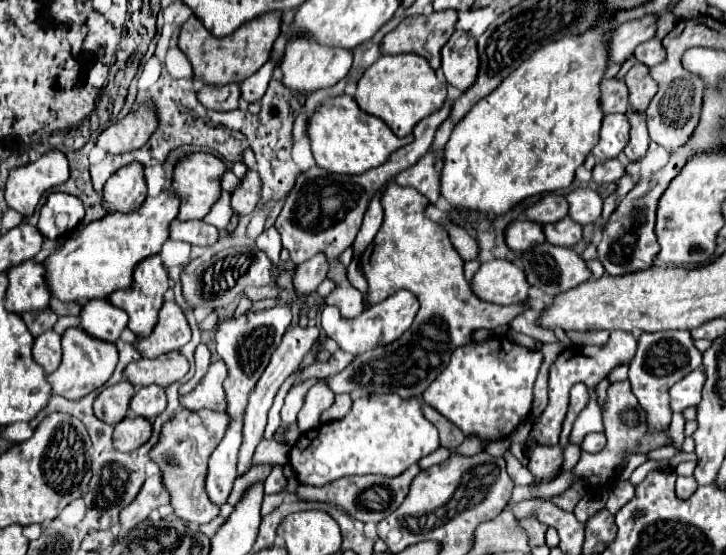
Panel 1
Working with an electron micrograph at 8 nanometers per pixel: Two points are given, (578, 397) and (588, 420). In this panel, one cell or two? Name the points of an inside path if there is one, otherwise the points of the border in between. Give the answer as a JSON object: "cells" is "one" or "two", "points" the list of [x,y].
{"cells":"two","points":[[570,443],[570,434],[572,434],[574,422],[576,421],[576,418],[580,415],[580,412],[588,405],[589,402],[588,389]]}

